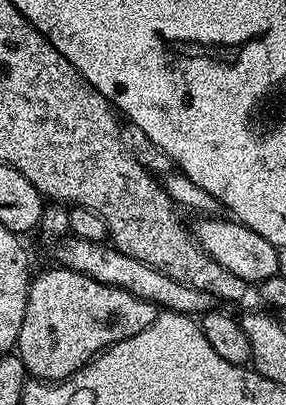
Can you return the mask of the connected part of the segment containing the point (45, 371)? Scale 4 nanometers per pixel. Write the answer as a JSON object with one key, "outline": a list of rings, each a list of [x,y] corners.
{"outline":[[[53,266],[30,281],[30,293],[24,310],[24,322],[20,326],[16,355],[22,359],[27,373],[33,379],[57,382],[68,379],[73,372],[80,370],[93,360],[104,348],[111,348],[124,338],[132,338],[132,334],[140,334],[144,326],[154,320],[156,309],[147,300],[138,300],[119,288],[96,282],[84,274],[71,268]]]}

